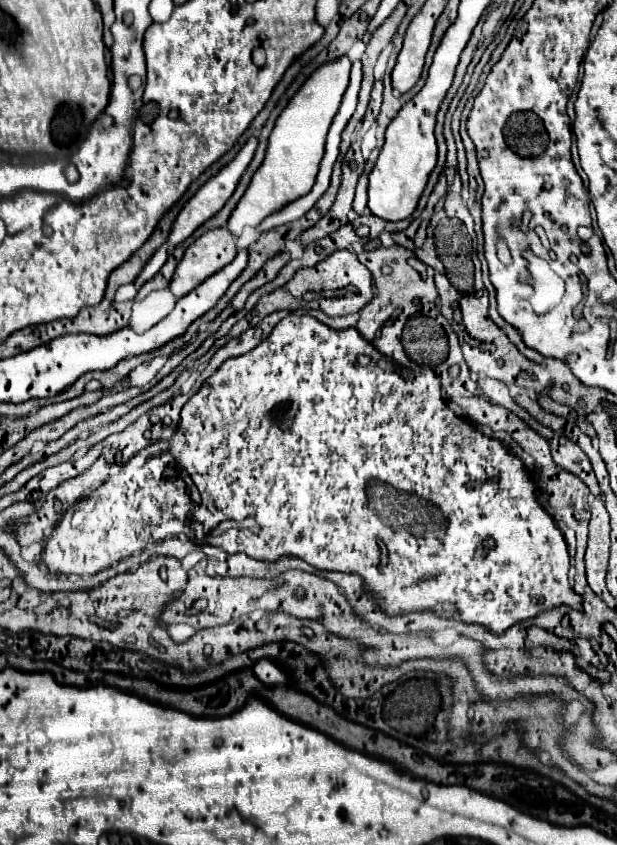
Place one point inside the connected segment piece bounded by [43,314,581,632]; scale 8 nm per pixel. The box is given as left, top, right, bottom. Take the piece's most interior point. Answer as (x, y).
(286, 438)

